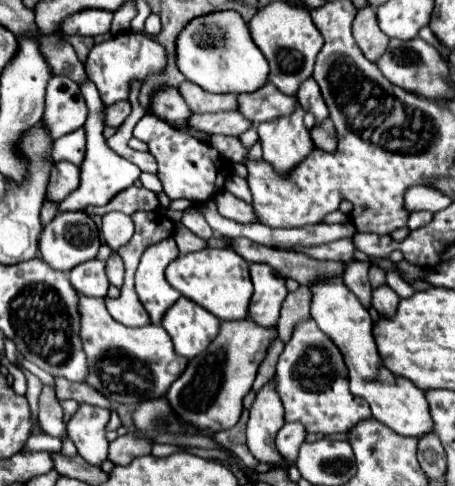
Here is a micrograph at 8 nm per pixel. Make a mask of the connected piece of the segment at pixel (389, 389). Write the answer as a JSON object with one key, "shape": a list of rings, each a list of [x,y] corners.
{"shape":[[[342,278],[320,280],[312,284],[310,290],[312,290],[310,316],[340,348],[344,362],[348,366],[350,392],[354,396],[364,398],[370,404],[374,418],[392,428],[394,432],[402,436],[422,436],[430,432],[434,422],[430,418],[424,392],[420,392],[420,388],[416,388],[410,380],[396,378],[392,376],[392,372],[388,372],[388,368],[384,368],[372,334],[372,318],[368,310],[356,300],[356,296],[344,286]]]}

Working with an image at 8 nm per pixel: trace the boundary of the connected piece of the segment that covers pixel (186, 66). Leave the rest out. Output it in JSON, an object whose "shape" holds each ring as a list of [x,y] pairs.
{"shape":[[[214,12],[192,20],[178,36],[178,68],[200,88],[218,94],[256,92],[268,80],[268,62],[250,38],[248,26],[238,12]]]}

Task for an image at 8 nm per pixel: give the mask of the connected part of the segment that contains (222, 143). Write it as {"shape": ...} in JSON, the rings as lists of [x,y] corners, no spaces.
{"shape":[[[216,134],[216,136],[210,136],[210,142],[228,160],[232,160],[232,162],[246,162],[246,148],[240,144],[238,138]]]}

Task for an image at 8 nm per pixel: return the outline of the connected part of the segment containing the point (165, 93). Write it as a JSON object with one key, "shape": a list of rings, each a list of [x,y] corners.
{"shape":[[[166,88],[160,94],[152,98],[152,114],[156,114],[160,120],[174,126],[178,132],[188,132],[188,116],[192,116],[190,108],[184,104],[184,98],[178,90]]]}

